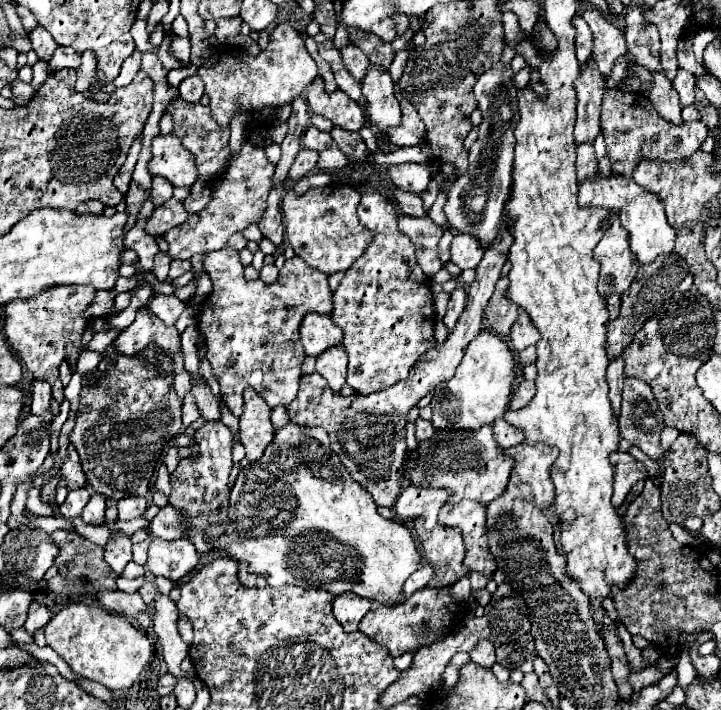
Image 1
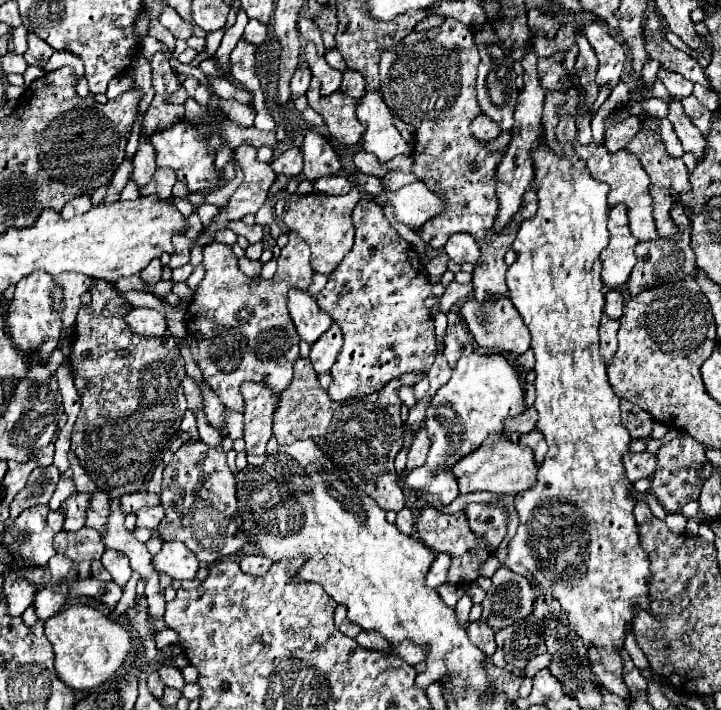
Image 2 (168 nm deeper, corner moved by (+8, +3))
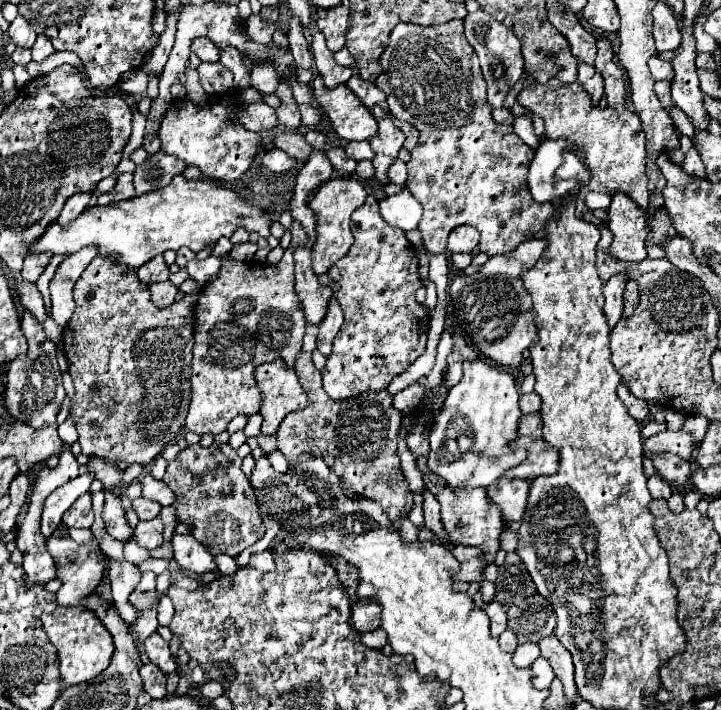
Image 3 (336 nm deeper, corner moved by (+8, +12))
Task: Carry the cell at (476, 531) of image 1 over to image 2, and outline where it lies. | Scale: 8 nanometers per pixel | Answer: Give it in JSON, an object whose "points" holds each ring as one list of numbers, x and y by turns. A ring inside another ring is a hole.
{"points":[[468,503,464,509,464,515,468,517,470,529,476,533,476,537,484,539,488,543,488,551,496,551,506,535,506,511,500,505,486,505,486,503]]}

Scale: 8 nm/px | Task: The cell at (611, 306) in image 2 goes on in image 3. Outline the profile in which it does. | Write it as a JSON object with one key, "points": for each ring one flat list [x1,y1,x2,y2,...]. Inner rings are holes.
{"points":[[630,280,626,284,626,290,624,290,624,316,630,316,634,310,636,310,636,304,640,302,640,296,638,296,638,284,634,280]]}

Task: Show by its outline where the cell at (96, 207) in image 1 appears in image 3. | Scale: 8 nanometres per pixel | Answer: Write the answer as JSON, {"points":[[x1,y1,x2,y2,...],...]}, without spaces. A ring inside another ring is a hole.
{"points":[[80,192,80,194,74,194,72,198,68,198,62,208,62,214,58,218,60,224,70,224,76,216,80,216,80,212,84,212,84,208,88,206,90,196,92,194,88,194,88,192]]}

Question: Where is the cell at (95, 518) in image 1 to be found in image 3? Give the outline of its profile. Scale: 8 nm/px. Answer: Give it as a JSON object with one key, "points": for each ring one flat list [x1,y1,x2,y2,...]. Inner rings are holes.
{"points":[[106,492,102,518,104,518,104,524,106,524,106,532,112,538,116,538,120,542,128,542,128,540,134,538,134,528,128,524,126,516,124,516,122,502,114,492]]}

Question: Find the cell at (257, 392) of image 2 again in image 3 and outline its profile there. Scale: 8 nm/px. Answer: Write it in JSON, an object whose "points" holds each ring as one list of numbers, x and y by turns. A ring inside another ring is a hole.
{"points":[[284,360,260,364,256,368,256,382,264,402,260,408,260,414,264,416,262,434,276,434,286,414,308,406,308,396,300,386,294,368,288,368]]}

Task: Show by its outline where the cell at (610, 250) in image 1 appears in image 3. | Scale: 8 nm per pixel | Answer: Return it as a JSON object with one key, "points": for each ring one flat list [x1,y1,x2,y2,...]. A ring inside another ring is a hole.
{"points":[[616,192,608,208,610,222,608,228,614,234,610,254,624,262,642,262,646,258,644,240,646,232,646,212,634,204,634,200,622,192]]}

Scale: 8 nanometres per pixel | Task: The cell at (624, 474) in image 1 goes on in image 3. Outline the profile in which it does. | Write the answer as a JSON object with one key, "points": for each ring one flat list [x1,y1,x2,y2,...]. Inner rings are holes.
{"points":[[664,430,648,440,644,440,644,456,652,458,656,454,664,454,664,452,672,452,676,456,684,456,684,460,690,458,690,454,694,452,694,438,690,432,686,430]]}

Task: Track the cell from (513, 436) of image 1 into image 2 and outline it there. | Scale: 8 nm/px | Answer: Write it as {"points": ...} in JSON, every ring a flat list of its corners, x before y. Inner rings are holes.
{"points":[[530,407,516,417,508,417,508,421,504,421,504,431,506,435,508,433,528,433,534,429,536,419,538,419,538,413,534,407]]}

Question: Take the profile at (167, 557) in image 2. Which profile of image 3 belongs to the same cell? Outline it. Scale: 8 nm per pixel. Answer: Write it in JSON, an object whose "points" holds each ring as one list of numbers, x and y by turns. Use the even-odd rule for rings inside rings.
{"points":[[174,534,172,544,174,544,174,558,182,570,190,570,198,576,216,570,214,556,204,548,204,544,198,544,194,536]]}

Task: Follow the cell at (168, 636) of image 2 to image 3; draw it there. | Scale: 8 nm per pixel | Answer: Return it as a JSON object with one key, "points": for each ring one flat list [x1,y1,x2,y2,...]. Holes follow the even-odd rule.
{"points":[[154,632,154,634,150,634,150,636,146,638,146,642,144,642,144,652,146,652,146,656,148,656,148,660,150,660,152,664,156,664,158,668,162,668,164,674,178,672,178,666,176,666,176,662,172,660,172,654,170,654,170,650,168,650,168,642,166,642,158,632]]}

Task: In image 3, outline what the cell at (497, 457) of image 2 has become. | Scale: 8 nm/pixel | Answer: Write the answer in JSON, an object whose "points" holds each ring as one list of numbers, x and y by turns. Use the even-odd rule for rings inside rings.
{"points":[[519,436,514,442,518,447,527,451,526,462,522,462,516,468,510,468,506,472,506,478,536,478,536,476,548,476,558,472,558,452,548,446,542,440,534,440,525,446,526,436],[544,446,544,448,542,448]]}

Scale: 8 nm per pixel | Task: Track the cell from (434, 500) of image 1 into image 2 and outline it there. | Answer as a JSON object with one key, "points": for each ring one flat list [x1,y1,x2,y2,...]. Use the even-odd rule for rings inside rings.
{"points":[[472,351,470,355,460,357,456,367,452,369,450,381,436,391,430,405,426,407,424,425,432,447,426,463,406,475,404,485,408,493,430,493,436,495,442,505,452,503,458,497,458,485,448,467,480,447,490,433,502,435,502,421,510,415,522,413,524,409,520,373,504,355,480,355,478,351]]}

